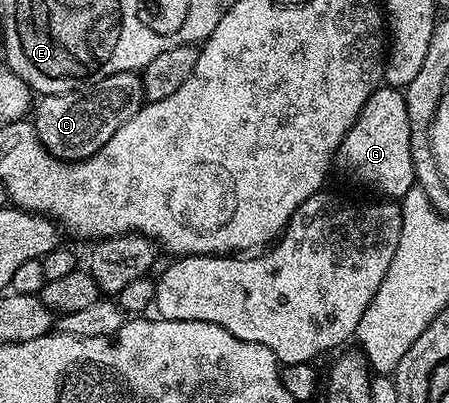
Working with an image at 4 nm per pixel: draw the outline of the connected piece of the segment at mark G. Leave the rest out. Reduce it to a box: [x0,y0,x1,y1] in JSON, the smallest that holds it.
[336,86,415,199]

